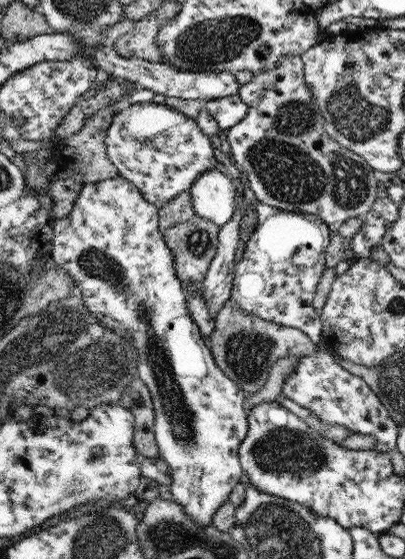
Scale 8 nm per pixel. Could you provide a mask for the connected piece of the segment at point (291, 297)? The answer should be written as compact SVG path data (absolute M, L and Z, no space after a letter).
M257 201L256 229L246 243L243 258L234 268L231 300L244 312L257 315L282 327L302 330L311 342L322 340L322 319L313 307L318 283L327 267L326 251L330 246L331 228L326 221L311 214L291 213Z

